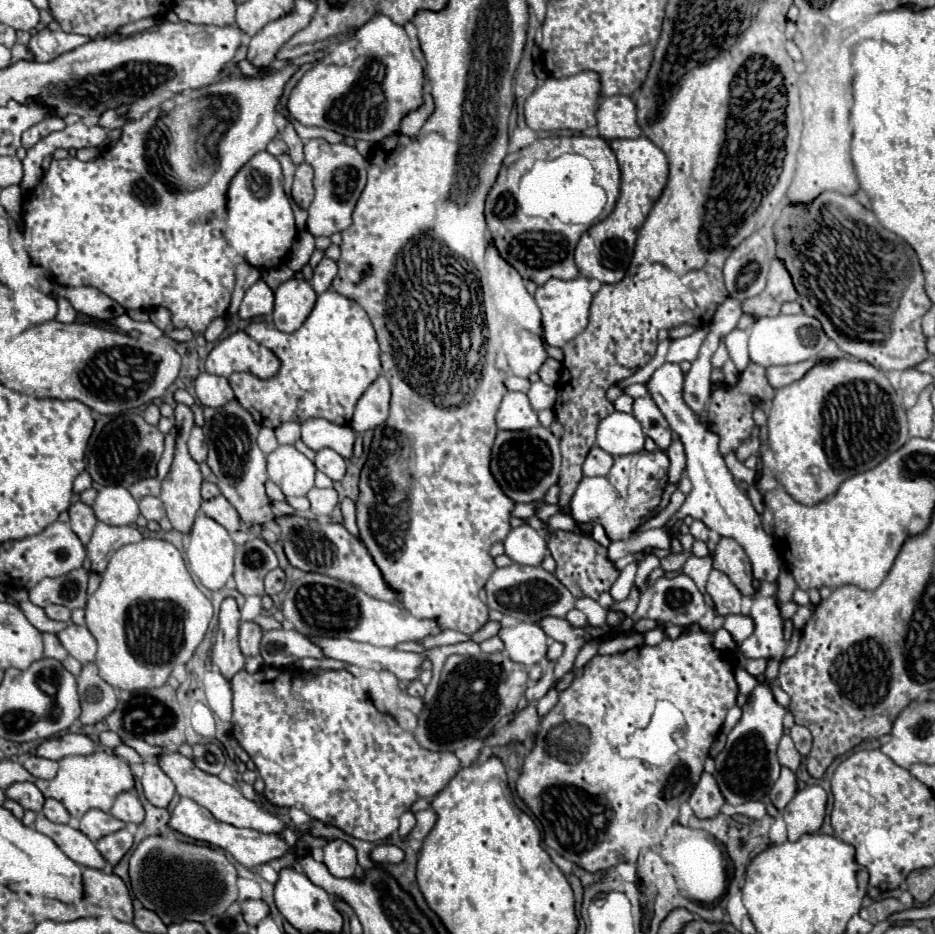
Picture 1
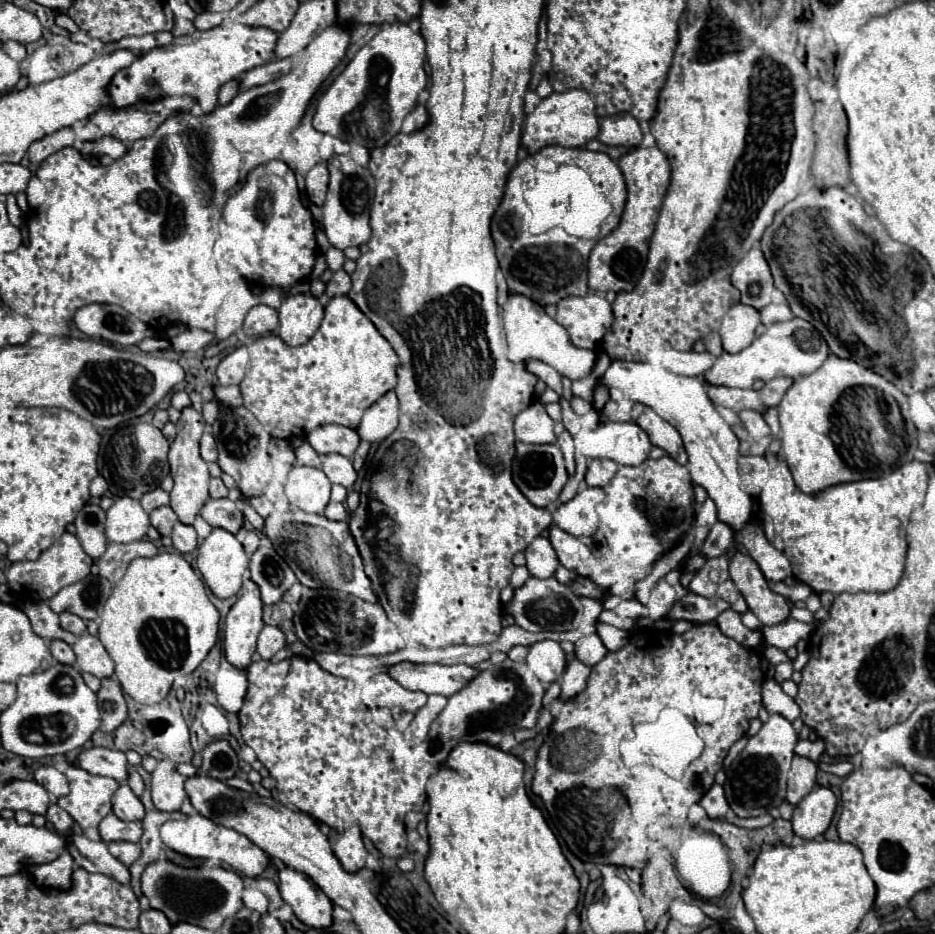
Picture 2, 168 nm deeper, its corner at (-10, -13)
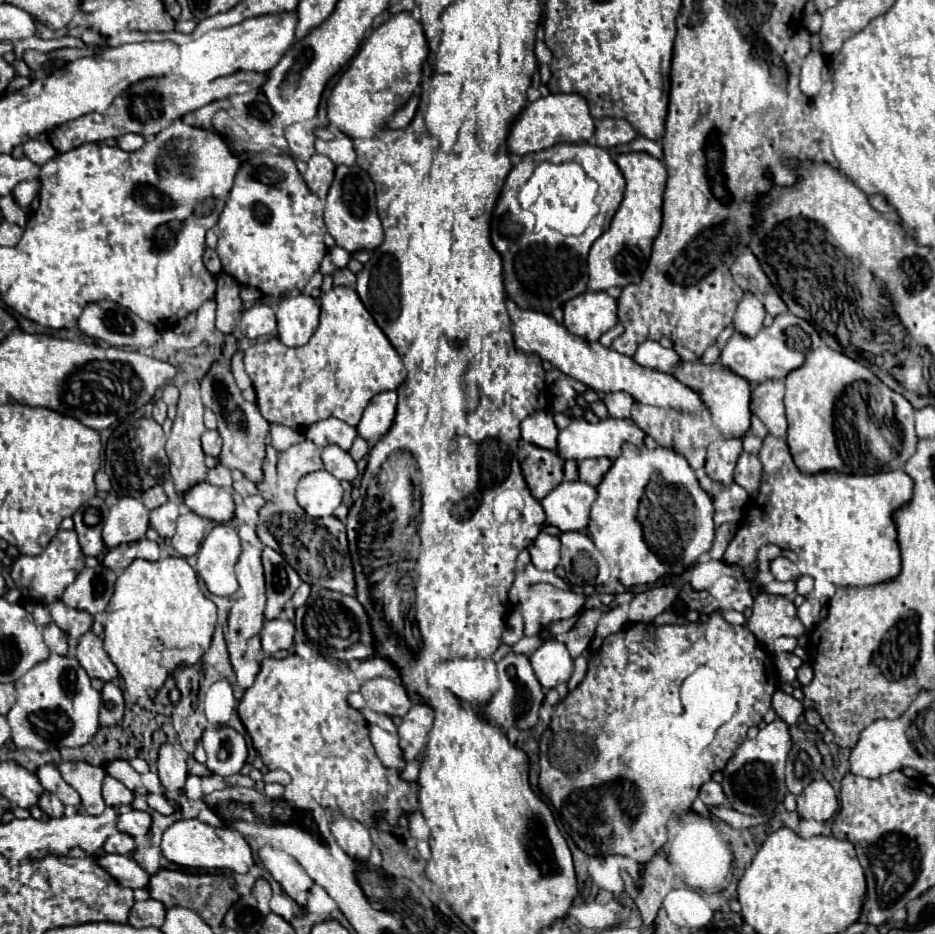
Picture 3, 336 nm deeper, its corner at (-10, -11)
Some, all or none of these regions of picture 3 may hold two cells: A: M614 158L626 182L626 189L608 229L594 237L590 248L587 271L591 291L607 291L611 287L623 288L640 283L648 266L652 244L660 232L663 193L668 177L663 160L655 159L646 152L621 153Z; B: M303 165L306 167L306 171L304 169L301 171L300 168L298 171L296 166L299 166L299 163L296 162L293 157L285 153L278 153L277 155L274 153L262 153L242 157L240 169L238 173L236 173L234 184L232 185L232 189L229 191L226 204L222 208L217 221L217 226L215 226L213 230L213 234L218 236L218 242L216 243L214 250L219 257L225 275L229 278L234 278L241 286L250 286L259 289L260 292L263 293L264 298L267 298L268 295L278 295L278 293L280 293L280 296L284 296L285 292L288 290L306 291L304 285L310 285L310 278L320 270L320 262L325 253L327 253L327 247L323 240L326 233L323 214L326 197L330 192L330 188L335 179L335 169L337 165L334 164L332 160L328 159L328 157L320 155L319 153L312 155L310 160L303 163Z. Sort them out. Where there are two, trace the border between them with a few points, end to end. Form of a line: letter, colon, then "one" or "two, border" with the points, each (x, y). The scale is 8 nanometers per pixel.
A: one
B: two, border (302, 171), (305, 185), (324, 202)

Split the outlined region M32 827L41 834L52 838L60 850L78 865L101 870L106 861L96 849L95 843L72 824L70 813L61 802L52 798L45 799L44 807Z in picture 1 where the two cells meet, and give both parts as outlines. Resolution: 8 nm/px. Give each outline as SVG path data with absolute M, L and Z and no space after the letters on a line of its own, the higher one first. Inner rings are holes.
M52 798L45 799L41 813L54 823L69 825L73 822L70 813L64 808L64 805Z
M42 813L37 814L38 817L32 827L41 834L52 838L68 858L77 862L81 867L101 871L105 868L107 863L96 849L95 843L76 829L74 824L54 823Z

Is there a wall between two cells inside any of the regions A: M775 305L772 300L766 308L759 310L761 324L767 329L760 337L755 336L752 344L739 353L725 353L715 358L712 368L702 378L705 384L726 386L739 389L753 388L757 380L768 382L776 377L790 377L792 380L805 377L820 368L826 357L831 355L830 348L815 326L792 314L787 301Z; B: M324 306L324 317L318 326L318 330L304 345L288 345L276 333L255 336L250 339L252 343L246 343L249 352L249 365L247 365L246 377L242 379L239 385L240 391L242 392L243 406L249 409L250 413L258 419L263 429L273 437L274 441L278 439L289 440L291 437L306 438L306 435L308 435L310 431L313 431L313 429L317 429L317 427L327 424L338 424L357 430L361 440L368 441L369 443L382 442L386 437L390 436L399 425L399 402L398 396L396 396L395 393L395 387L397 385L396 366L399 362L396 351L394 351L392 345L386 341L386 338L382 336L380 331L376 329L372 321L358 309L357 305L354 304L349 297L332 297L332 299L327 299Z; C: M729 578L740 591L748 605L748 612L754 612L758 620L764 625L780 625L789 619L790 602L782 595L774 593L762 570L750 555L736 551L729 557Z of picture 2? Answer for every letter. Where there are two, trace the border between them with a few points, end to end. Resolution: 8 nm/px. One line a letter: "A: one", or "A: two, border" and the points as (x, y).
A: two, border (794, 317), (788, 320), (776, 321), (767, 326)
B: two, border (394, 390), (391, 389), (382, 394), (362, 414), (357, 429)
C: one

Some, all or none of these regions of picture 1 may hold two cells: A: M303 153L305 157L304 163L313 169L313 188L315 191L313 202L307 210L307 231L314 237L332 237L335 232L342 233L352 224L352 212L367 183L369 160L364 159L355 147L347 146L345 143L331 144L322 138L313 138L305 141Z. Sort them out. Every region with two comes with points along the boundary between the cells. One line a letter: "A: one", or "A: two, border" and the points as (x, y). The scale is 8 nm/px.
A: one

